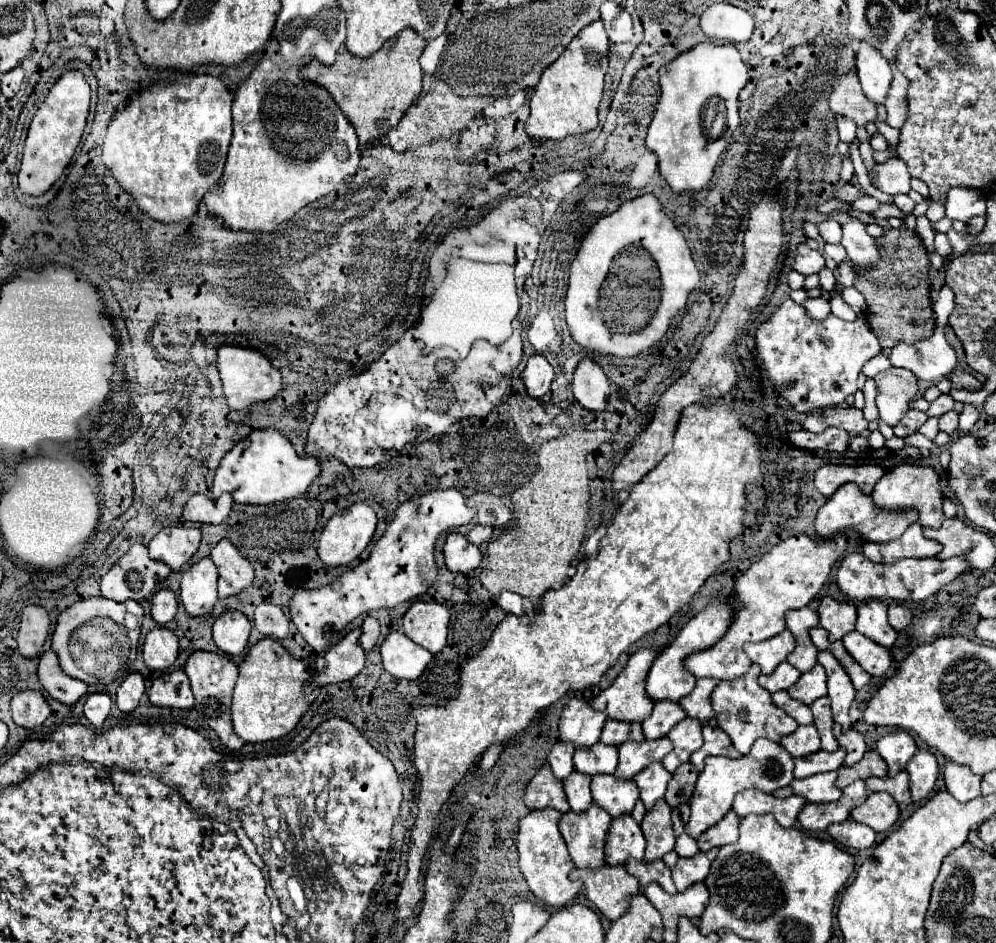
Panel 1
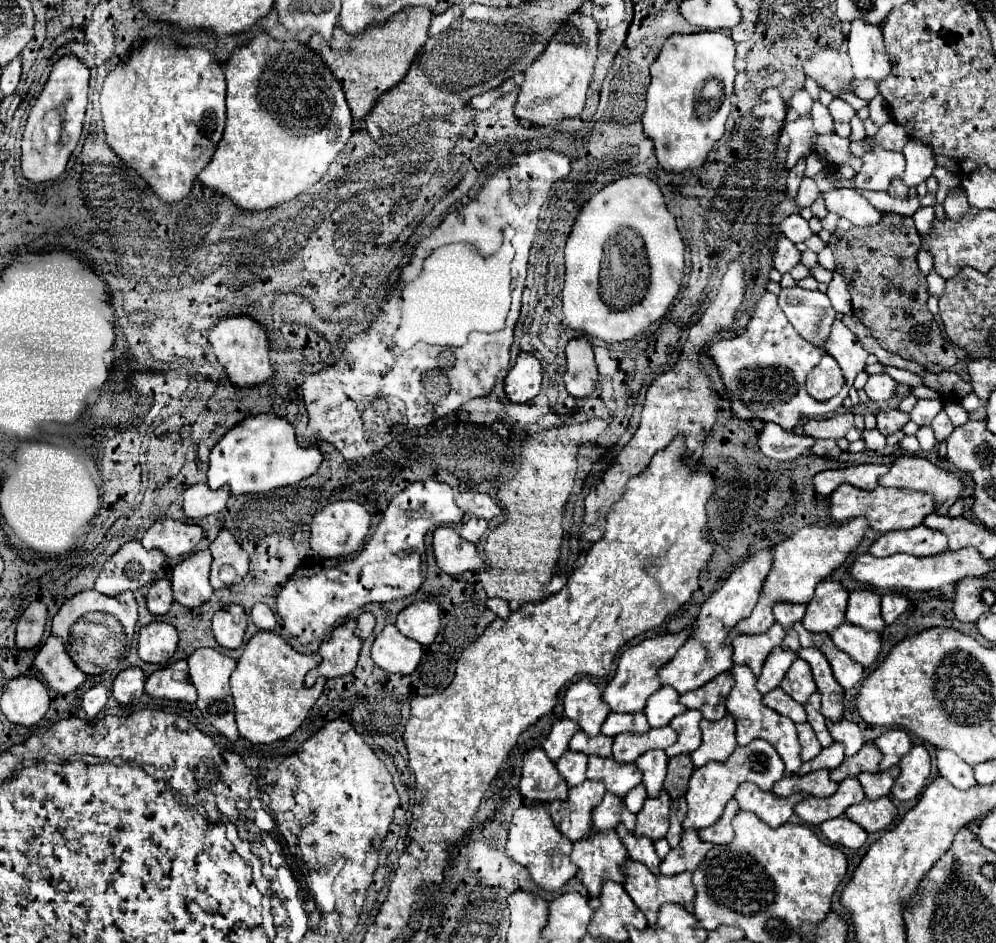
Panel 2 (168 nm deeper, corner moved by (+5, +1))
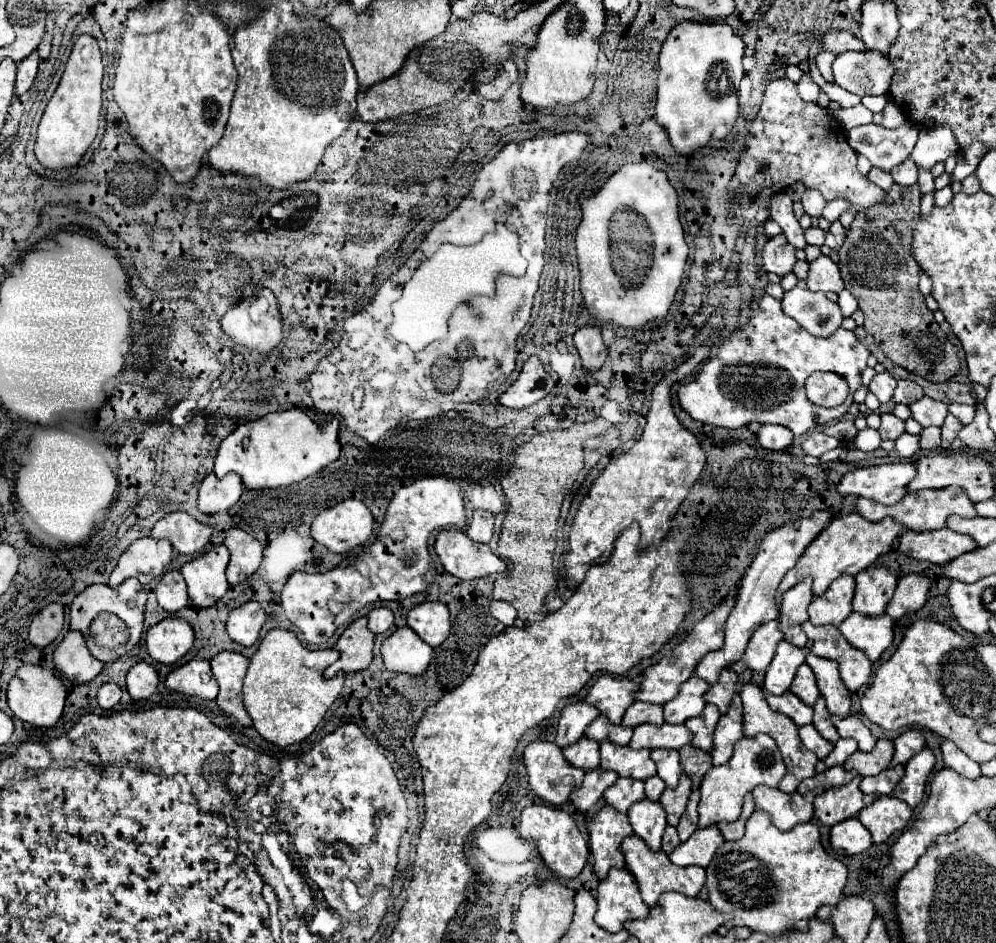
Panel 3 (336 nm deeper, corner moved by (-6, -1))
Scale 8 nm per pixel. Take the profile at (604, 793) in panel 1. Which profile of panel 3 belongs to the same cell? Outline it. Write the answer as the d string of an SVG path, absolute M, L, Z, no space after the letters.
M601 743L601 765L603 771L615 771L621 777L647 781L657 773L649 751L635 751L627 747L615 747L613 743Z

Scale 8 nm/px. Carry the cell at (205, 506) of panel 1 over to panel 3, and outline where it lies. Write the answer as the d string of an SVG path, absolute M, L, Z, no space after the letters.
M209 473L199 487L199 511L201 513L219 513L231 509L243 493L243 483L239 475L231 473L223 479L217 479L215 473Z

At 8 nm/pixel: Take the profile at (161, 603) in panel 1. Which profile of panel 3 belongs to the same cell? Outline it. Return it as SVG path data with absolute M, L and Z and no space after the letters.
M167 571L161 579L161 583L157 585L155 593L157 593L159 605L169 613L175 613L189 603L187 587L185 587L183 575L179 571Z

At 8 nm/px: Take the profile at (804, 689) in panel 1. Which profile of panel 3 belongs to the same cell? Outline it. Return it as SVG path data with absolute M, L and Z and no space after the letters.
M803 663L793 679L793 685L791 685L791 693L797 695L803 703L807 705L815 705L817 699L819 699L819 687L817 687L817 681L815 681L815 675L811 671L811 667L807 663Z

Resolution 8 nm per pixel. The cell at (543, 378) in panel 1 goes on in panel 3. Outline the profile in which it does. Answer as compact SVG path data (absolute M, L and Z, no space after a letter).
M529 357L515 383L499 397L499 403L511 409L523 409L547 397L551 389L553 389L553 379L545 371L543 363L537 357Z

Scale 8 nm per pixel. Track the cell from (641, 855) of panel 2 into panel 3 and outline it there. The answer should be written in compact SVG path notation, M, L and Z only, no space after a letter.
M645 799L643 803L635 803L635 807L627 811L627 815L635 835L639 835L651 851L661 851L661 835L667 827L663 807L659 807L659 803Z

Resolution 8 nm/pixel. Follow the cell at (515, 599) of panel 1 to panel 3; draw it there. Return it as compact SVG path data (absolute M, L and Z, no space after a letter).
M491 601L491 615L493 615L497 621L501 621L505 627L513 625L515 619L517 619L515 607L511 607L511 605L505 603L505 601Z

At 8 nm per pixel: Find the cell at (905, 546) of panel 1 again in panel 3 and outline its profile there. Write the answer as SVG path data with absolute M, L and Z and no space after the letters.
M937 529L937 531L905 531L899 537L899 551L907 557L931 561L943 565L971 549L975 549L975 541L967 535L959 535L951 529Z

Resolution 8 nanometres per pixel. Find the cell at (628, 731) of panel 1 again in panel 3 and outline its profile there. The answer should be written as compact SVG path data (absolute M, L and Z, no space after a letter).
M635 701L623 715L621 725L623 727L637 727L641 723L653 723L657 727L661 727L663 721L663 707L661 705L651 705L651 703L643 703L643 701Z

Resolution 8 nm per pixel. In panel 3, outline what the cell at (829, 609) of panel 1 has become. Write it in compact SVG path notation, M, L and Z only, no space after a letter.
M843 575L835 579L821 597L813 599L809 607L809 621L813 625L841 625L841 621L845 621L853 611L853 591L855 577Z

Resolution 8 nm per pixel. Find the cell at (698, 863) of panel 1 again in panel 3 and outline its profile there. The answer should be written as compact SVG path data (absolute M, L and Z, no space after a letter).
M709 825L705 829L697 829L685 843L681 843L669 855L669 859L677 867L689 867L689 865L707 867L719 845L723 845L723 841L725 839L719 835L717 825Z

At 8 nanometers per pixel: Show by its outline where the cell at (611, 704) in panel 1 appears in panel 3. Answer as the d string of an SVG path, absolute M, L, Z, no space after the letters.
M727 597L721 605L717 605L705 619L701 619L693 631L687 635L687 639L683 643L679 643L673 653L665 655L659 663L653 663L649 665L645 671L643 671L643 681L639 685L639 691L635 691L635 701L645 701L645 703L655 703L655 705L663 705L667 701L671 701L677 693L679 693L679 685L683 681L687 681L691 675L693 675L693 669L695 665L699 663L699 659L703 655L707 655L709 651L715 651L723 645L723 629L725 629L725 619L731 611L735 603L735 597Z

